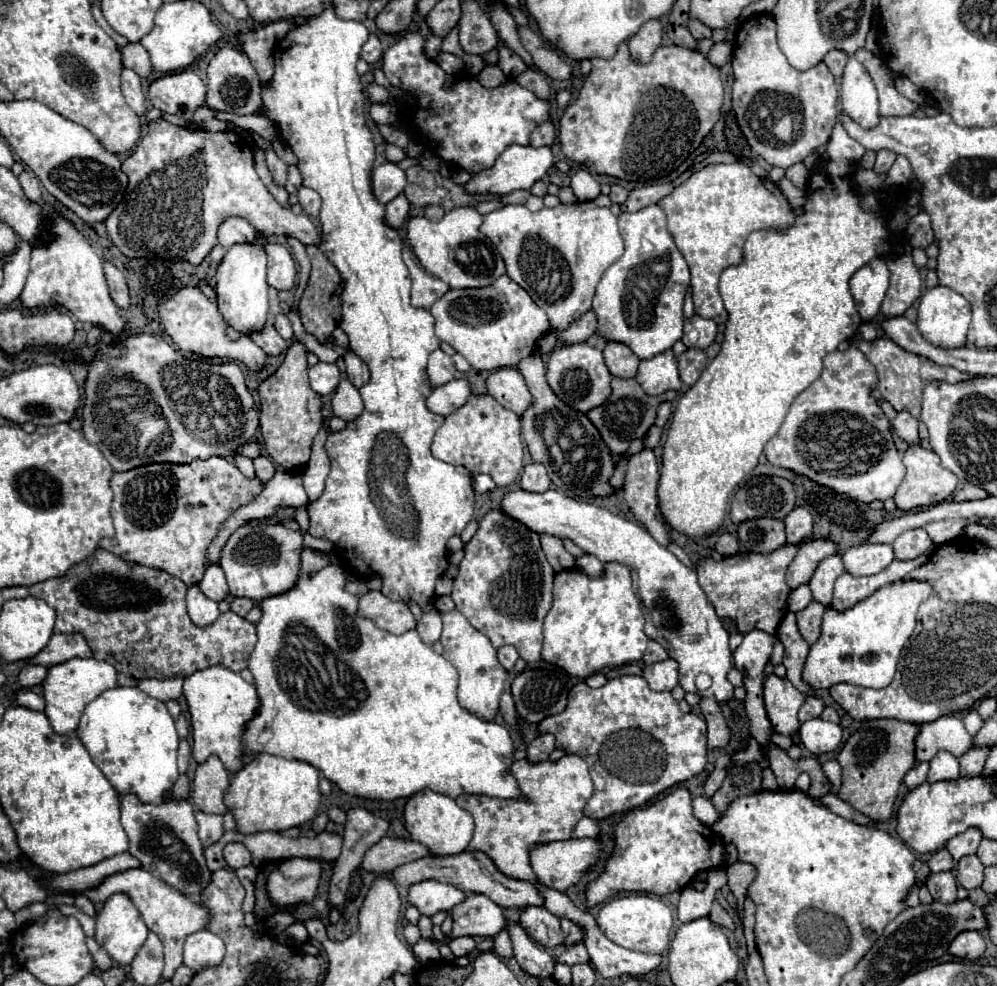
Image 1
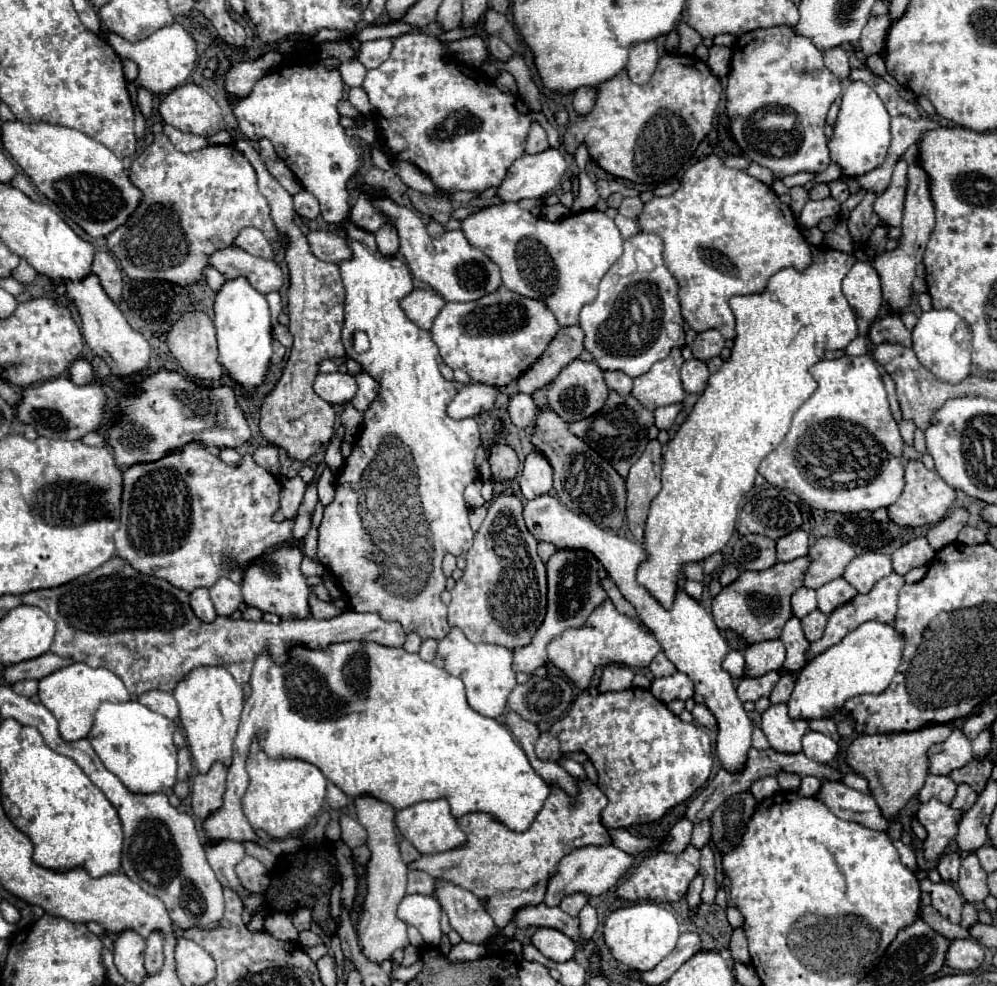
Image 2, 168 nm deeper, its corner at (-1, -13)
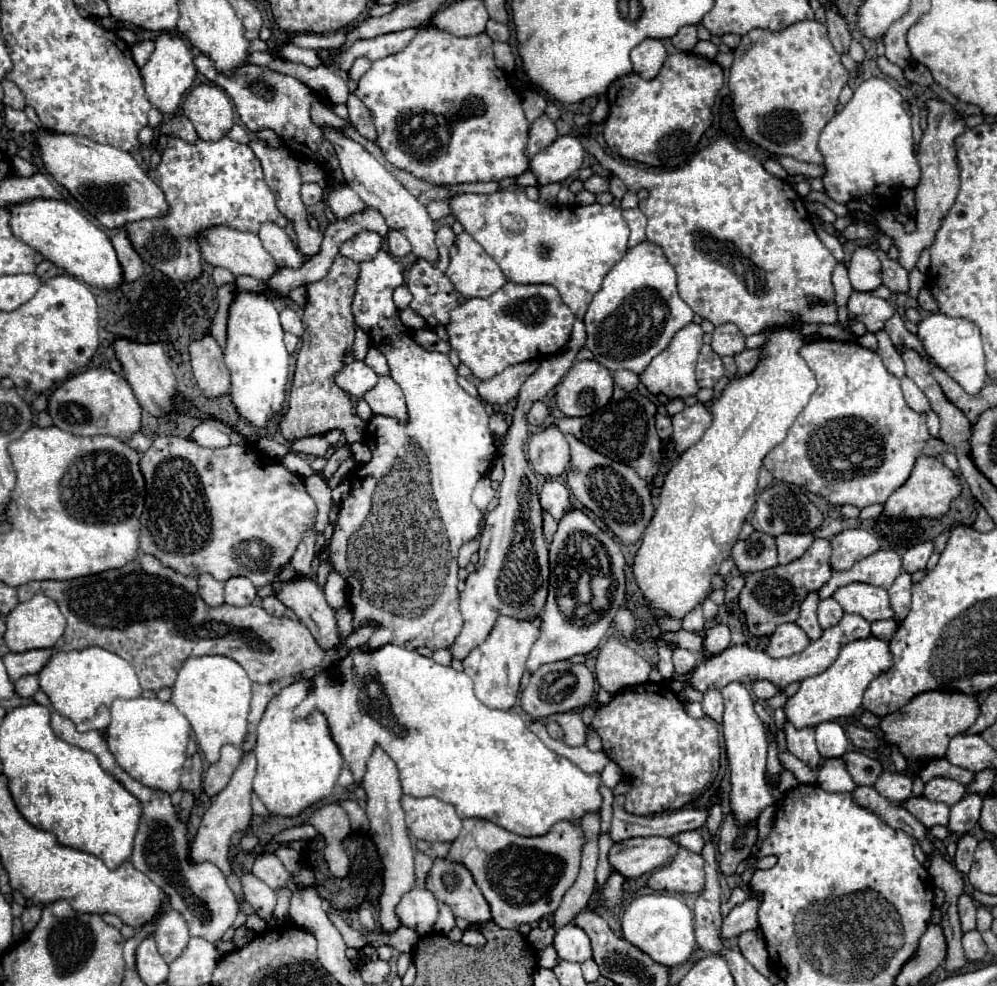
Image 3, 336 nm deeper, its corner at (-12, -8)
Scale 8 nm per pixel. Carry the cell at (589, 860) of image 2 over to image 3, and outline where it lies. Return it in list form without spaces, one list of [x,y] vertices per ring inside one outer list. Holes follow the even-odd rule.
[[[636,837],[622,843],[614,843],[608,859],[610,865],[626,879],[636,879],[666,865],[680,845],[670,837]]]

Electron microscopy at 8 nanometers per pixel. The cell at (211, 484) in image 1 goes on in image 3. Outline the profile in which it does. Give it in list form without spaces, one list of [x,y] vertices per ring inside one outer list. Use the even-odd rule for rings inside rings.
[[[188,402],[187,414],[184,415],[178,412],[171,413],[168,428],[167,424],[166,426],[161,426],[162,424],[159,425],[157,418],[143,411],[141,431],[146,435],[152,433],[163,433],[165,435],[156,437],[156,439],[152,441],[152,447],[150,447],[150,449],[142,455],[142,459],[140,459],[140,469],[142,469],[142,475],[144,475],[144,479],[146,479],[146,493],[148,493],[148,495],[146,495],[146,509],[144,509],[142,517],[140,517],[140,523],[142,523],[142,531],[140,531],[140,551],[158,557],[166,567],[170,567],[170,569],[174,569],[174,571],[178,571],[178,573],[182,573],[182,575],[198,577],[198,575],[202,575],[202,573],[210,573],[210,575],[214,575],[214,579],[218,579],[218,581],[222,581],[222,583],[228,581],[230,577],[244,575],[244,577],[250,577],[250,581],[260,589],[260,587],[264,587],[264,585],[268,585],[268,583],[274,583],[274,579],[278,577],[280,569],[292,559],[292,555],[294,555],[294,551],[296,551],[296,547],[298,547],[298,543],[300,543],[300,537],[302,537],[308,529],[314,527],[314,521],[316,521],[316,503],[314,503],[314,499],[308,495],[308,491],[306,491],[306,487],[304,487],[304,479],[300,479],[298,475],[290,473],[280,461],[266,459],[266,457],[262,457],[260,453],[256,453],[256,451],[252,451],[252,449],[248,449],[248,447],[240,447],[240,445],[228,445],[228,447],[222,447],[222,449],[208,449],[208,447],[200,447],[200,445],[196,445],[194,441],[190,441],[190,433],[194,427],[199,425],[200,418],[209,417],[201,413],[196,407],[191,405],[190,402]],[[170,426],[173,433],[175,426],[178,437],[174,437],[174,435],[172,435],[172,437],[166,437],[170,436],[170,434],[168,434],[170,433]],[[183,430],[185,438],[188,439],[179,437],[183,435]]]

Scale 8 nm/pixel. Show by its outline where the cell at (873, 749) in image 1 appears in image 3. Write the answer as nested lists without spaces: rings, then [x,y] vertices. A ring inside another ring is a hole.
[[[928,691],[928,693],[918,693],[908,705],[884,717],[880,729],[884,731],[890,743],[898,745],[900,753],[908,759],[910,771],[918,773],[924,761],[930,761],[934,757],[944,757],[950,739],[958,733],[968,731],[976,721],[978,713],[980,713],[980,705],[976,701],[976,695]]]

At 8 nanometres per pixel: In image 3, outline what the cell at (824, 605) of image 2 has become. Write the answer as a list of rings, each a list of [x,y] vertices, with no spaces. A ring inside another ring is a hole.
[[[850,583],[846,587],[840,587],[832,597],[842,605],[846,613],[862,615],[870,623],[880,619],[894,619],[888,591],[882,587],[866,583]]]

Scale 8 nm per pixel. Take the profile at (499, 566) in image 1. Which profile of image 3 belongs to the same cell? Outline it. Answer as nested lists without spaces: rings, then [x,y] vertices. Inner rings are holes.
[[[580,319],[574,321],[572,341],[566,349],[556,353],[554,357],[548,357],[540,363],[538,371],[526,379],[526,383],[520,387],[516,409],[512,411],[512,423],[502,435],[498,455],[504,461],[504,479],[500,483],[500,503],[498,507],[486,515],[486,529],[480,541],[480,561],[476,563],[476,571],[468,575],[466,589],[460,593],[460,611],[464,615],[464,629],[456,637],[454,645],[450,647],[450,653],[454,659],[462,661],[476,645],[480,645],[490,629],[494,627],[496,615],[512,615],[518,619],[536,617],[542,613],[548,593],[548,547],[542,535],[542,513],[540,513],[540,501],[538,501],[538,489],[536,489],[536,473],[530,469],[524,443],[528,439],[528,423],[526,415],[532,403],[540,401],[550,393],[558,381],[566,375],[570,369],[576,353],[586,343],[586,331],[584,323]]]

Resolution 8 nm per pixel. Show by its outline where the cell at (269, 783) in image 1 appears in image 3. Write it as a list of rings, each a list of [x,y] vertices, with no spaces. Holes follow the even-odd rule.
[[[294,677],[270,699],[262,721],[256,727],[258,743],[254,755],[258,767],[254,777],[254,793],[264,801],[266,809],[276,815],[294,817],[312,803],[328,797],[344,763],[340,749],[332,739],[328,721],[320,711],[314,711],[304,719],[294,717],[294,707],[300,705],[312,689],[312,677]]]

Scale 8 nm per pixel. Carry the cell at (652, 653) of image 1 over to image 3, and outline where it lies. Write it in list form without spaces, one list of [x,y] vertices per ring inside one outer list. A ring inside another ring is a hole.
[[[676,649],[674,651],[674,665],[676,665],[676,675],[688,675],[694,671],[698,663],[698,657],[686,649]]]

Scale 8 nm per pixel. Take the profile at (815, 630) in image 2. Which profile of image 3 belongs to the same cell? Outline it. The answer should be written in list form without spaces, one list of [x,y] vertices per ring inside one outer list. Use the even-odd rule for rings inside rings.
[[[832,597],[820,601],[820,605],[818,605],[818,621],[820,621],[822,629],[828,629],[828,627],[836,625],[842,619],[842,615],[844,615],[842,607]]]

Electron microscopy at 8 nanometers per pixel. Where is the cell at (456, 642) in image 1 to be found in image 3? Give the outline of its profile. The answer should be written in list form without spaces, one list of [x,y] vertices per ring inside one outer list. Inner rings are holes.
[[[500,615],[496,619],[496,625],[492,627],[488,639],[478,645],[464,661],[464,673],[470,675],[470,679],[474,681],[474,689],[476,689],[476,697],[492,709],[510,709],[520,693],[520,679],[526,671],[526,659],[530,655],[530,649],[534,645],[534,641],[540,635],[540,627],[542,627],[542,619],[540,617],[532,617],[528,621],[520,621],[514,617],[506,617]]]

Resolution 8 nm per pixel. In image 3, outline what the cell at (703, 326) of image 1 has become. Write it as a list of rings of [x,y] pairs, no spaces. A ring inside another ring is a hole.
[[[726,323],[716,327],[714,335],[712,335],[712,349],[718,355],[736,355],[746,351],[746,343],[744,343],[744,335],[740,333],[740,329],[734,323]]]

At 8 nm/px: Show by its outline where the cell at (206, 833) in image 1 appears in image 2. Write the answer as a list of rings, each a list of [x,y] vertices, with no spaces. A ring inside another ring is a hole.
[[[233,840],[205,842],[205,854],[207,854],[207,862],[213,868],[213,872],[217,874],[217,880],[221,882],[221,886],[229,886],[239,896],[243,896],[245,888],[241,886],[241,882],[235,874],[235,866],[245,856],[243,846],[239,842],[233,842]]]

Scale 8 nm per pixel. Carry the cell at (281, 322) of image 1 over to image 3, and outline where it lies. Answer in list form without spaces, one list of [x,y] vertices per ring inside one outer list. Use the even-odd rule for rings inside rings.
[[[292,307],[280,309],[280,323],[282,323],[282,329],[284,329],[284,331],[290,331],[290,333],[294,333],[294,335],[298,335],[298,337],[304,333],[300,315],[298,315],[298,311],[294,311]]]

